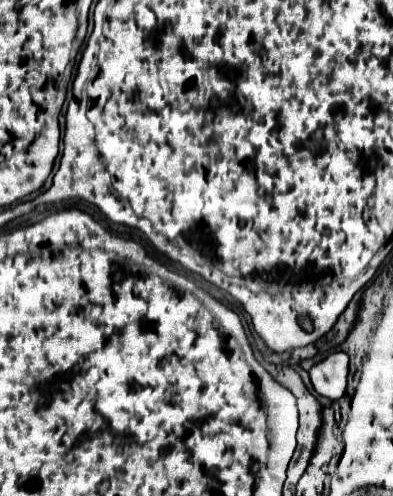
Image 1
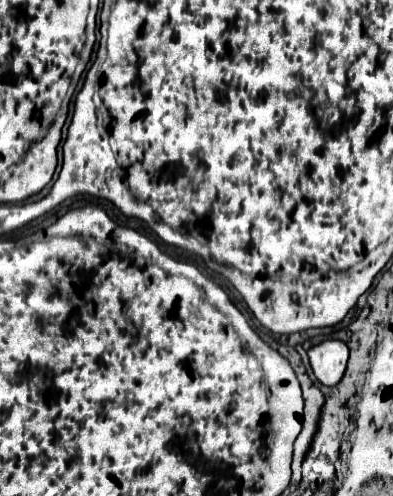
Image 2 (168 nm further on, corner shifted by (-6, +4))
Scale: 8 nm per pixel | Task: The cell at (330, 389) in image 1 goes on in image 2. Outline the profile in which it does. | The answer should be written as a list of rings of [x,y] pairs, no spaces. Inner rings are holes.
[[[324,340],[308,350],[308,360],[324,386],[336,386],[346,370],[348,346],[342,340]]]

